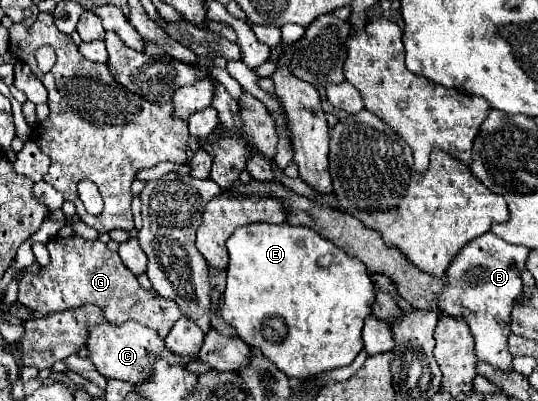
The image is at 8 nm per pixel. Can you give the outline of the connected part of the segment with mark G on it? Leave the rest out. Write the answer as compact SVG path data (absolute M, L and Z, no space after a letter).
M54 237L48 241L50 265L42 267L38 275L26 273L18 283L18 305L32 311L32 319L46 317L50 313L66 311L92 303L102 309L102 315L110 325L122 325L124 321L138 321L144 327L154 329L160 337L168 335L168 329L182 317L178 305L170 299L150 293L136 283L136 275L124 267L118 253L112 253L102 241L86 241L74 237Z

